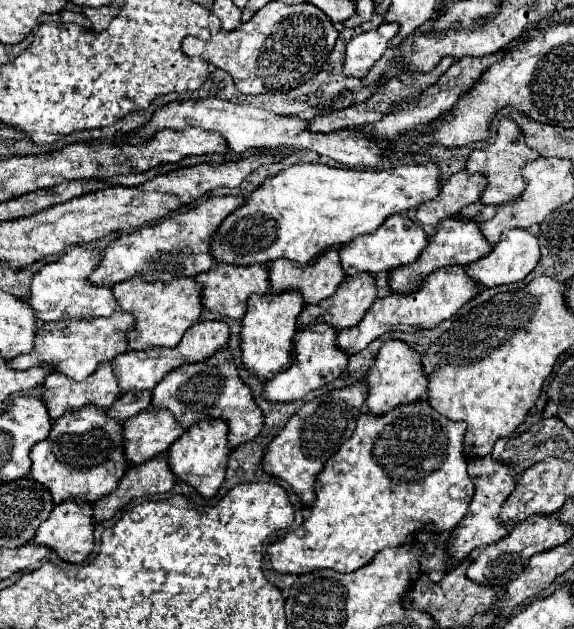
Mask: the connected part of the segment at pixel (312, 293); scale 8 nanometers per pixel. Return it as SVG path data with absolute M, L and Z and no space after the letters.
M339 246L329 248L327 252L323 252L321 256L317 256L313 262L309 264L295 264L291 260L279 258L275 262L269 264L269 286L271 292L281 294L281 292L289 292L289 290L297 290L303 296L305 304L319 304L321 300L329 298L331 294L335 294L335 290L339 288L339 284L345 280L345 272L339 264Z

